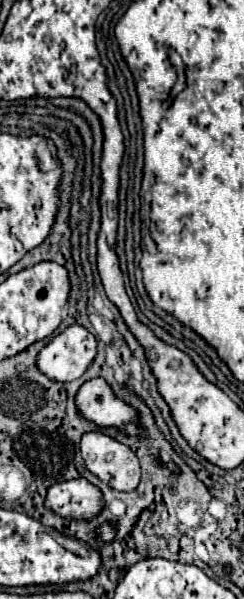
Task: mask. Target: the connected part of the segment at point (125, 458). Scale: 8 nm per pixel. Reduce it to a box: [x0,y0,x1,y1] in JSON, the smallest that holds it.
[81,431,141,491]

